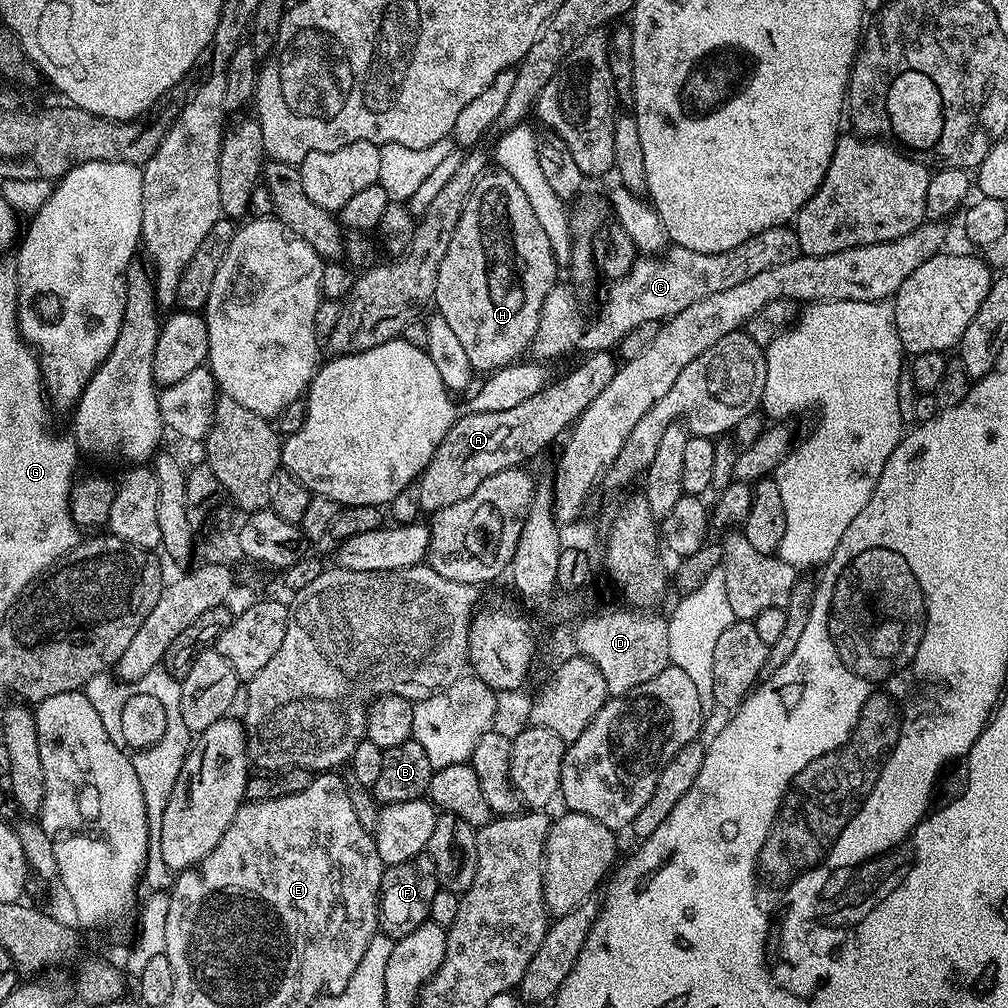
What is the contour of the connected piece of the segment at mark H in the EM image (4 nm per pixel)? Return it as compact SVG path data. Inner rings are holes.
M499 170L485 171L464 204L454 238L450 238L446 258L442 258L442 266L438 266L434 297L435 311L446 318L450 330L454 330L454 334L462 341L473 373L496 372L507 364L517 363L525 355L523 352L527 353L531 349L542 314L542 304L546 302L546 294L550 294L552 285L557 283L556 275L558 269L550 250L550 238L546 238L526 194L522 194L522 186L518 186L510 174Z

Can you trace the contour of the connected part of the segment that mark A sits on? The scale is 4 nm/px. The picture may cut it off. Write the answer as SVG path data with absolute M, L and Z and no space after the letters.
M591 359L581 360L584 361L573 372L566 373L561 380L553 379L534 396L530 396L528 400L517 407L501 412L468 412L461 415L447 432L446 438L439 443L434 457L417 481L421 511L434 514L439 509L445 509L446 506L452 506L456 502L468 498L486 479L501 473L504 469L519 467L527 463L526 460L546 449L563 431L565 433L584 412L586 406L599 394L602 394L607 387L606 378L596 377L596 368L588 361Z

